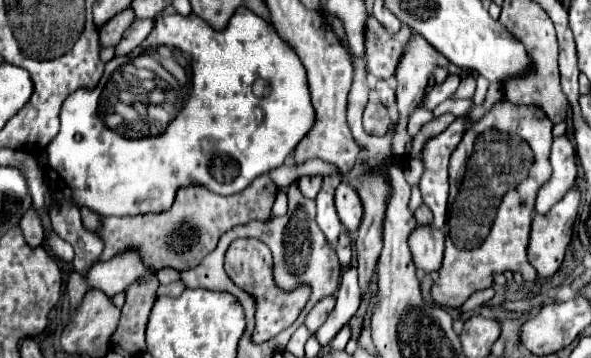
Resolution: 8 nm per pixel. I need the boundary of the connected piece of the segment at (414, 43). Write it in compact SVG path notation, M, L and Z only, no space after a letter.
M411 33L411 39L407 41L405 45L405 51L399 59L399 65L395 69L395 75L393 79L397 81L395 85L395 95L397 95L397 111L399 111L399 129L395 131L395 155L405 155L407 153L407 145L411 145L411 137L407 135L407 119L409 115L413 113L413 109L419 105L419 101L423 99L425 95L425 89L429 87L429 77L433 77L433 71L437 67L443 67L443 69L449 69L451 67L451 61L447 61L433 45L429 45L419 33Z

